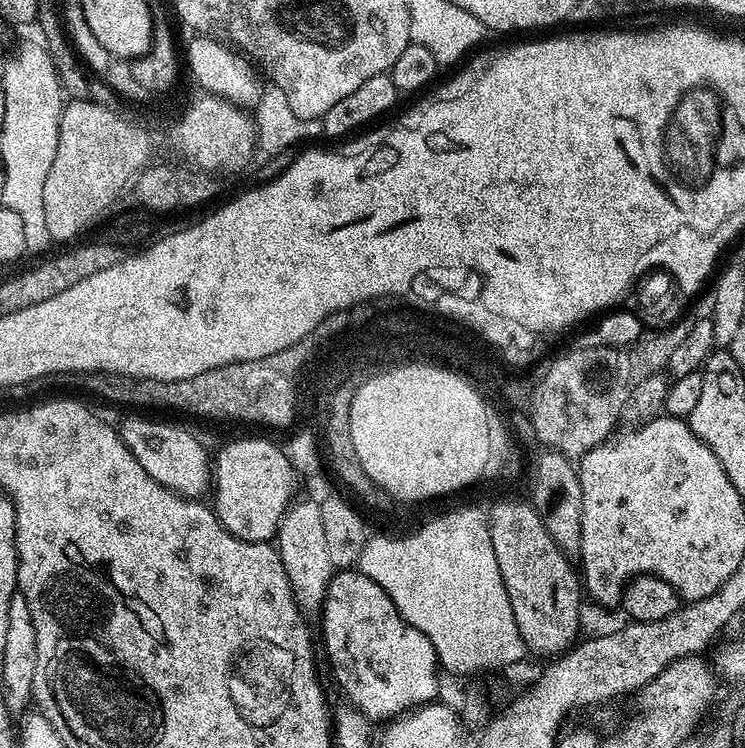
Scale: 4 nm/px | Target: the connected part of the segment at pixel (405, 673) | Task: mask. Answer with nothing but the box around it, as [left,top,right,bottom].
[323,570,440,722]

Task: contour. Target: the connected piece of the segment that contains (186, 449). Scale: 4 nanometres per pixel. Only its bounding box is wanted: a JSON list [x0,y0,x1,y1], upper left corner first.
[118,420,214,498]

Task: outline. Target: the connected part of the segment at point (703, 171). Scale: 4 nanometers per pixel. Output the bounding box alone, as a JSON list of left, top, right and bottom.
[656,82,726,200]

